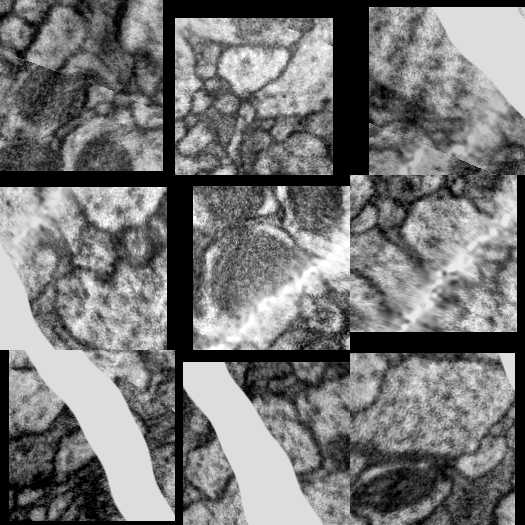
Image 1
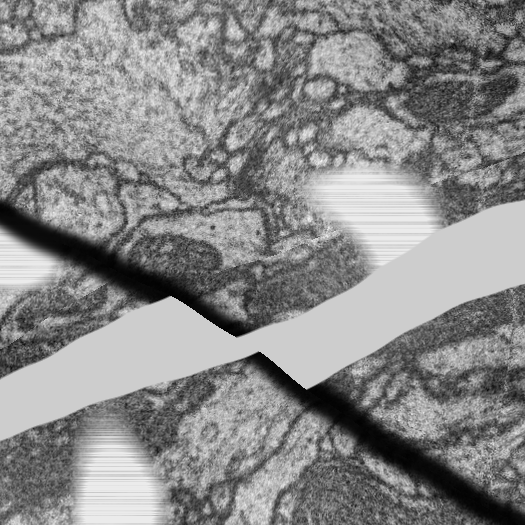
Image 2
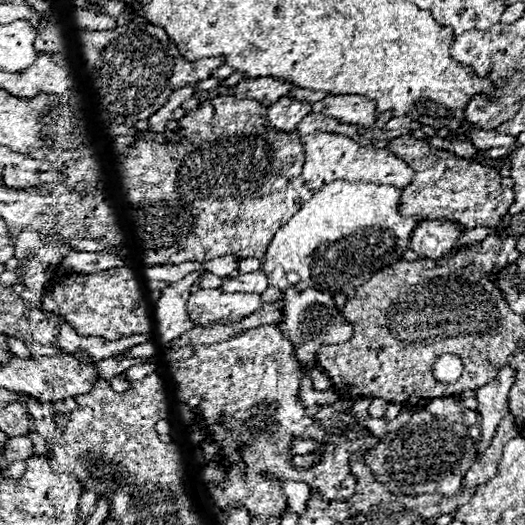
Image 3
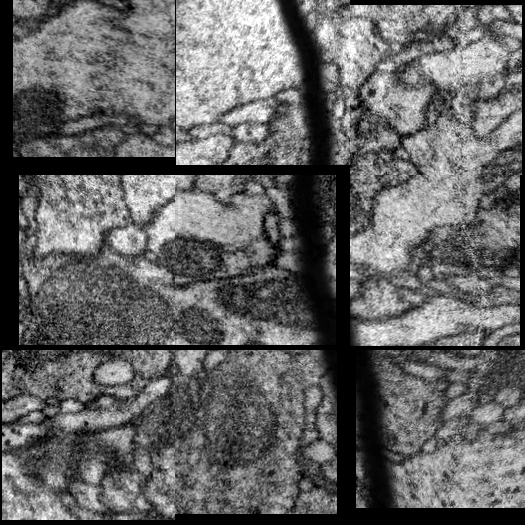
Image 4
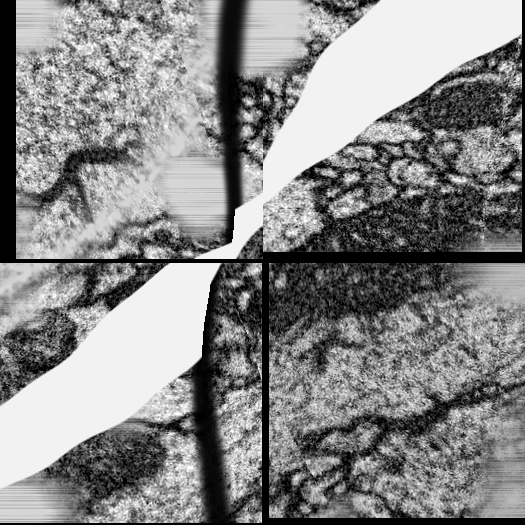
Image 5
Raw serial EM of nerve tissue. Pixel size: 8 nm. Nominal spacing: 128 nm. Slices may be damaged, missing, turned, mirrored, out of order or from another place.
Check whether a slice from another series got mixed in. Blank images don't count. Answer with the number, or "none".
1

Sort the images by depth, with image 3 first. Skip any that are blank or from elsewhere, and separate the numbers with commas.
3, 4, 2, 5

